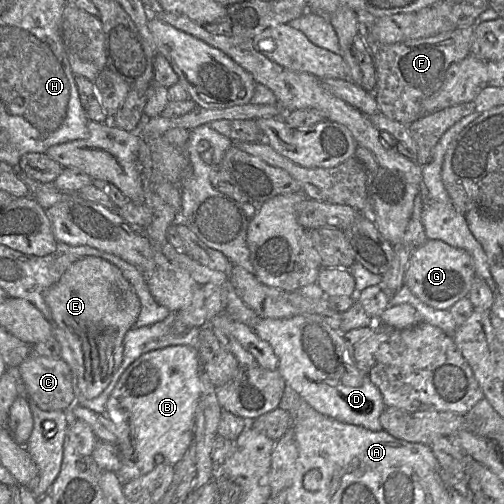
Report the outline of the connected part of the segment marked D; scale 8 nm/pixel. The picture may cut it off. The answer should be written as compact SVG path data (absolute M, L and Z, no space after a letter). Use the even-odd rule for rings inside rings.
M319 314L291 318L262 318L253 327L278 357L278 371L287 386L319 413L371 431L383 430L380 416L386 409L379 389L357 369L345 351L342 333L331 329Z

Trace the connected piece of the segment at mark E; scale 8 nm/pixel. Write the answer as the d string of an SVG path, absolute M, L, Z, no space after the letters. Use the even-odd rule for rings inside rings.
M86 257L71 265L60 280L45 291L44 298L74 354L81 394L86 399L97 397L122 362L122 343L140 313L139 298L120 270L98 257Z

